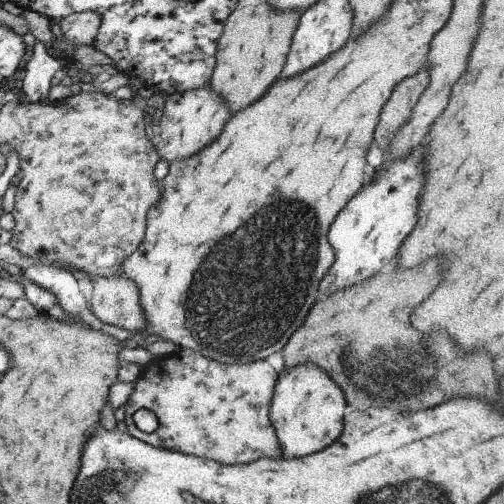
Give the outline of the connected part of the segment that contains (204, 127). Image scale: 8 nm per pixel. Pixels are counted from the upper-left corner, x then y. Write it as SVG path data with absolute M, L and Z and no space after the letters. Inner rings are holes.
M207 85L181 94L167 95L161 114L161 118L156 122L158 134L154 139L154 149L159 159L171 164L175 160L183 160L197 154L197 151L205 148L213 138L217 138L230 113L229 106L225 106L221 96L215 94Z

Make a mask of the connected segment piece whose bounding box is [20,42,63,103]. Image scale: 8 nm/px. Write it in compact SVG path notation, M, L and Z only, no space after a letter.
M37 42L32 48L32 57L25 64L21 92L26 100L31 103L48 101L49 90L52 87L49 80L57 70L62 70L59 60L49 56L41 42Z

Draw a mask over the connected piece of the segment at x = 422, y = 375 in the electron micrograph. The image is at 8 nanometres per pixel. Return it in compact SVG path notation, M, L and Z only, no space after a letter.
M435 258L425 260L423 264L407 270L389 270L385 268L373 274L371 278L365 278L359 284L345 286L343 290L337 290L325 297L317 299L306 314L301 326L289 337L281 350L283 356L282 370L289 370L293 366L299 366L301 362L313 362L335 382L343 396L347 406L353 411L387 406L389 410L429 410L431 406L437 406L453 396L475 396L479 400L497 400L497 380L493 376L493 364L485 352L477 354L465 354L457 352L457 348L451 344L451 340L445 334L419 334L409 324L407 316L409 312L425 298L429 292L439 284L441 272L437 268Z

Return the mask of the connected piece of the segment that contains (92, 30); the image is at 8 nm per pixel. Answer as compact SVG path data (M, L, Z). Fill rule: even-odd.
M91 10L71 13L58 22L61 40L69 46L92 46L101 24L101 16Z

